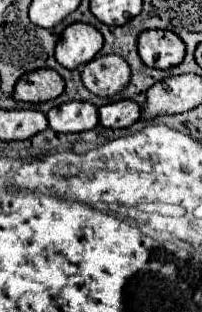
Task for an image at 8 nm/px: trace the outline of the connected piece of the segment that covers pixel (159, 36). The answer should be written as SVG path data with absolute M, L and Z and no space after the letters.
M145 30L139 34L139 56L149 68L177 66L185 56L183 40L169 30Z

